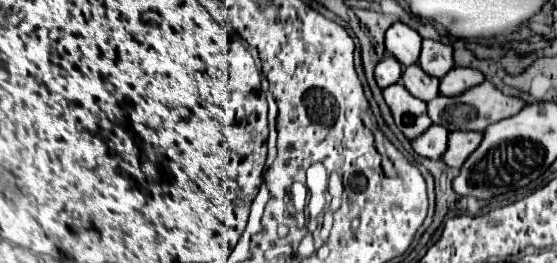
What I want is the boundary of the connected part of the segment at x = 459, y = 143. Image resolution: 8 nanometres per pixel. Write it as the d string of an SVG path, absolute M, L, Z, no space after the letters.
M452 131L448 135L448 147L446 153L442 155L442 161L452 169L460 169L462 161L466 161L466 157L478 147L480 141L482 141L482 133Z

